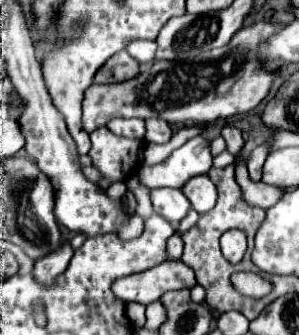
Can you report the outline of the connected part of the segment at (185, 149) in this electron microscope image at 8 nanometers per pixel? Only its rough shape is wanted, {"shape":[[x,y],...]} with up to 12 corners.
{"shape":[[193,137],[163,163],[143,165],[139,183],[181,187],[213,165],[209,141]]}

